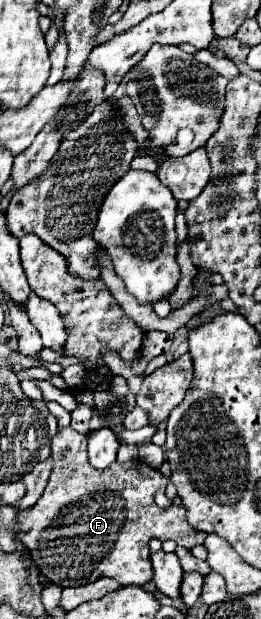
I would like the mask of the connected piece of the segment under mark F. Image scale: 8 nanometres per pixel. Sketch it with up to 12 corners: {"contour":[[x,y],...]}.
{"contour":[[53,437],[51,479],[19,535],[61,587],[153,579],[149,539],[207,533],[135,459],[99,471]]}

